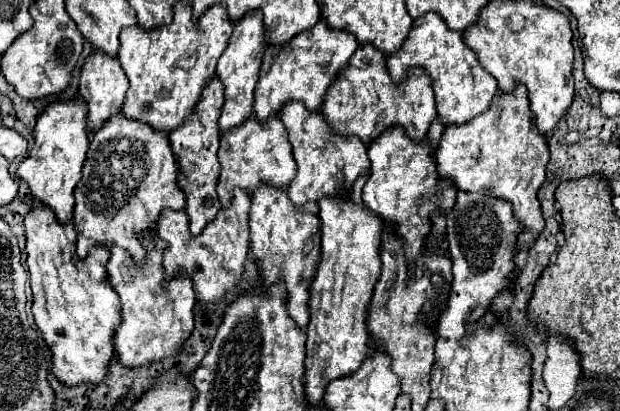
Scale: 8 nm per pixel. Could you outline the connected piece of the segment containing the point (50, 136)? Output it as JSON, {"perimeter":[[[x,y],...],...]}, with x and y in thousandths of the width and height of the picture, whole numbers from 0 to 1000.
{"perimeter":[[[132,241],[90,246],[61,280],[55,309],[55,358],[48,377],[29,401],[26,426],[45,445],[52,479],[87,513],[94,543],[110,543],[119,533],[119,455],[129,440],[129,421],[142,367],[142,319],[139,319],[139,255]]]}

